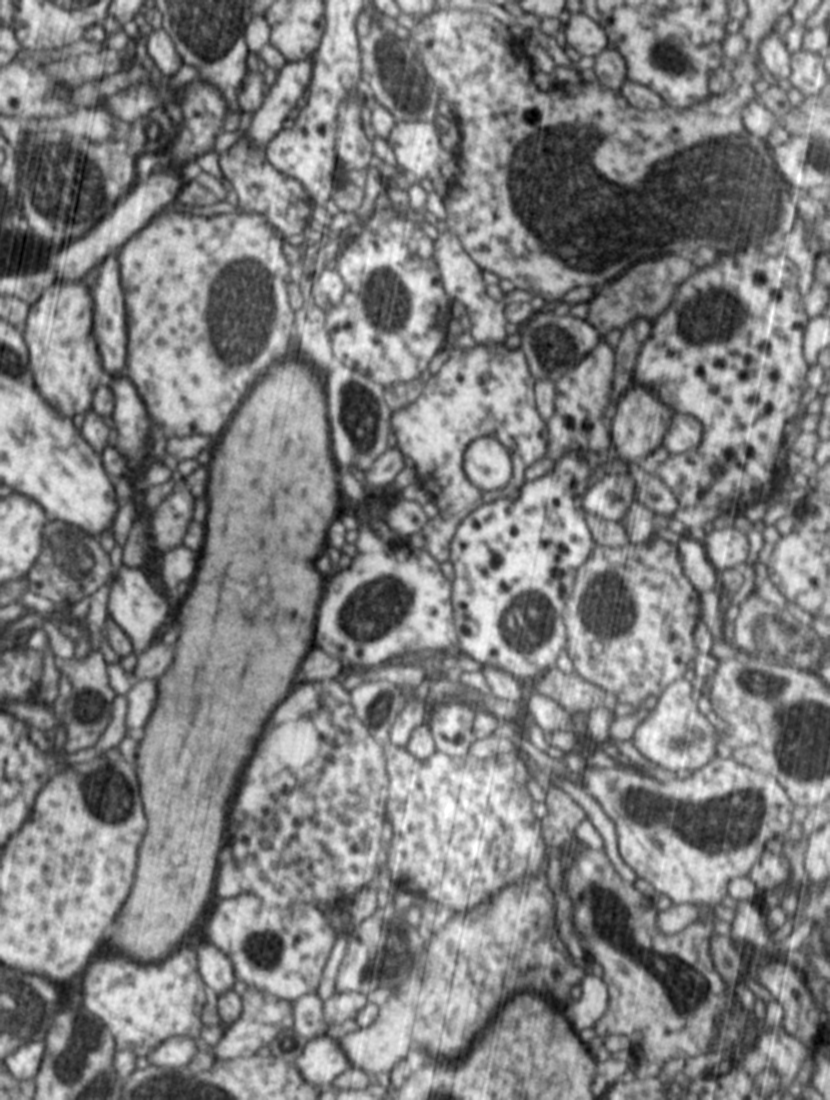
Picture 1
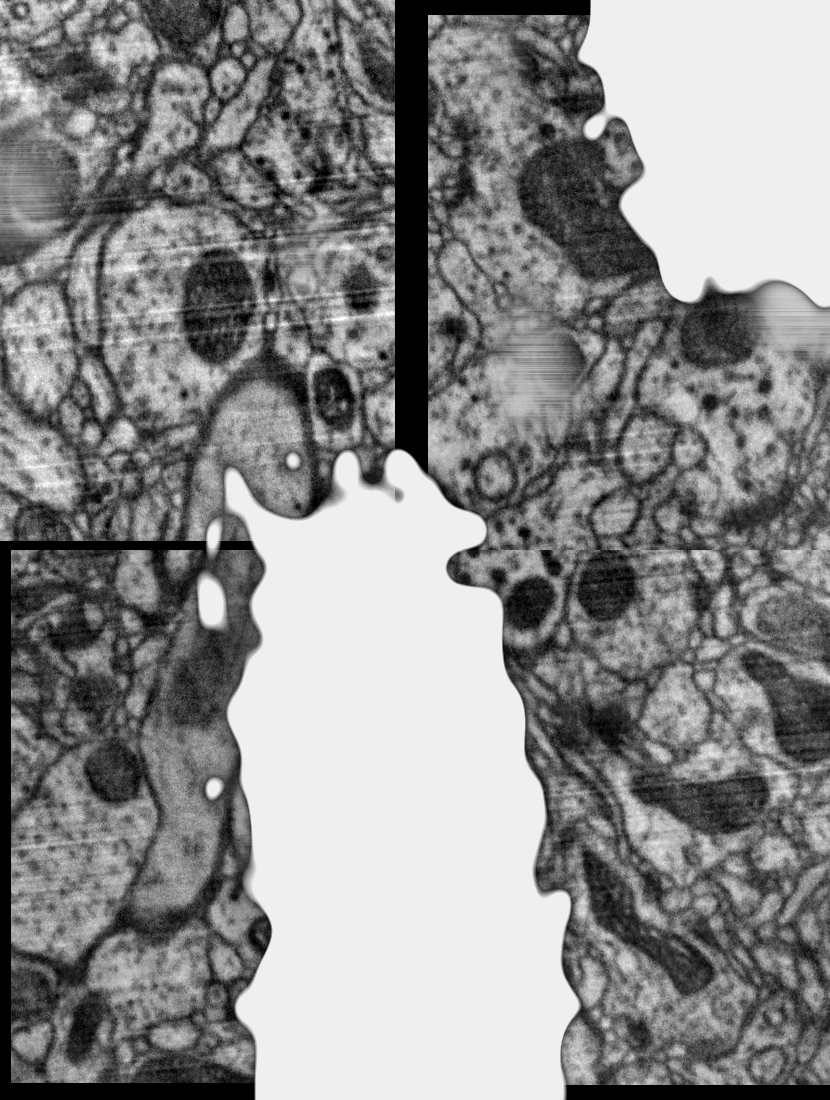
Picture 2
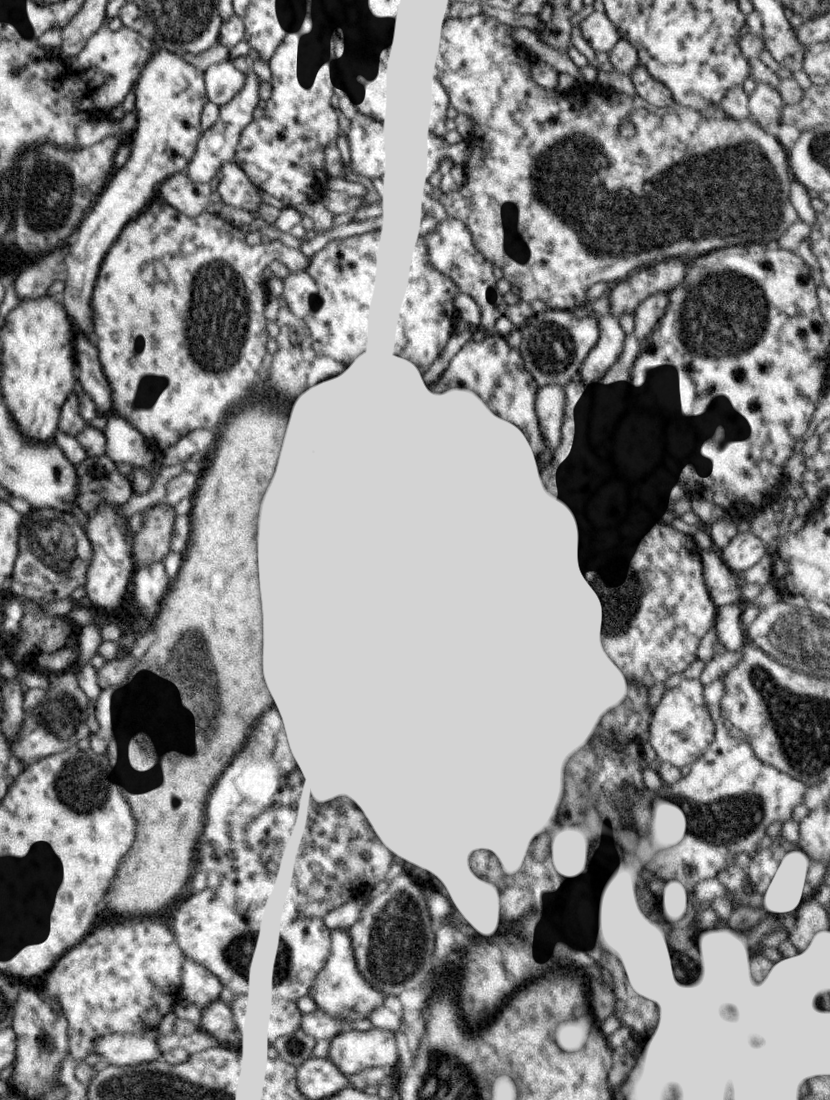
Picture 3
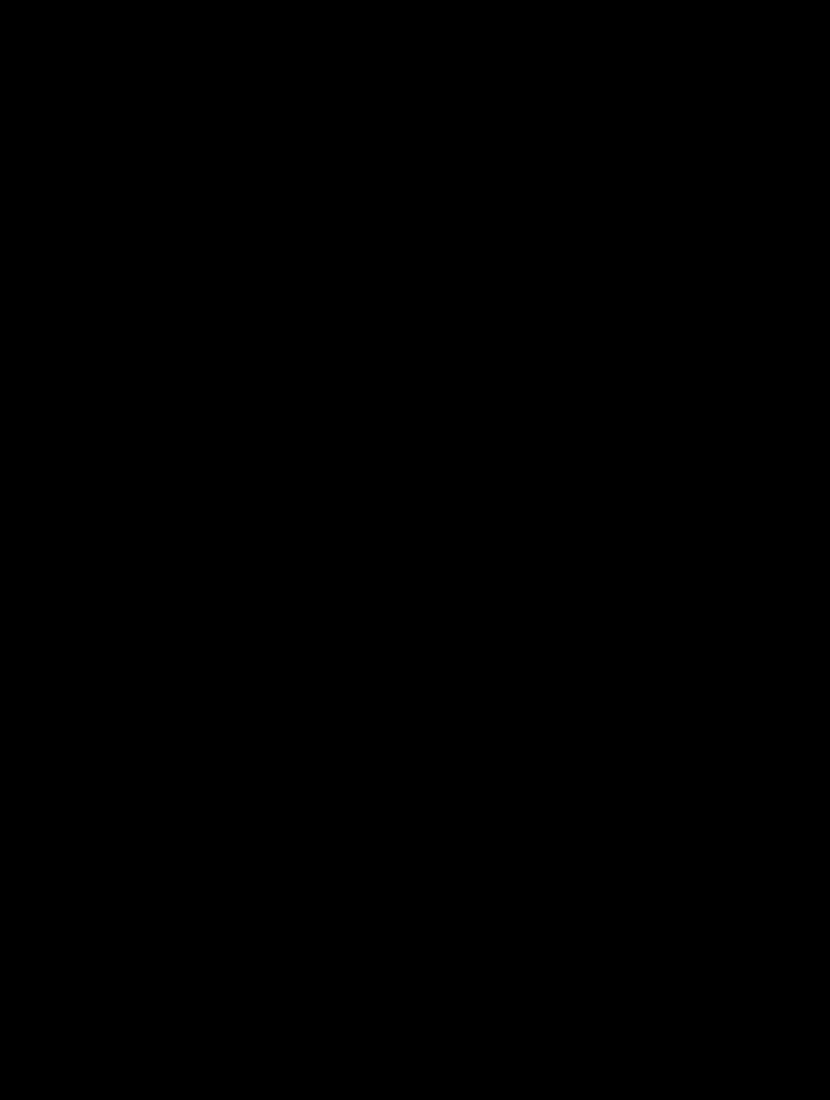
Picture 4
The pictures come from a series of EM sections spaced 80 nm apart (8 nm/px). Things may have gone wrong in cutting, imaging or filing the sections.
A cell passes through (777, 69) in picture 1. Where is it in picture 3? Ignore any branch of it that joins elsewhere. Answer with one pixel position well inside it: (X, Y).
(781, 39)

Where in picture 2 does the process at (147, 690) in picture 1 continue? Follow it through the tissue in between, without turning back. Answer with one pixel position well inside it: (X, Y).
(137, 702)

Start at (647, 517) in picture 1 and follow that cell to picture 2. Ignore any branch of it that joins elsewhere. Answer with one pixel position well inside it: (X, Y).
(646, 535)

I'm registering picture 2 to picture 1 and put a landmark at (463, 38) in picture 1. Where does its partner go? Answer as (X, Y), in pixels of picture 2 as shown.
(476, 52)

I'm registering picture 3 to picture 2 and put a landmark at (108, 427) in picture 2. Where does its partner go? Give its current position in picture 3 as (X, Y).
(114, 435)

